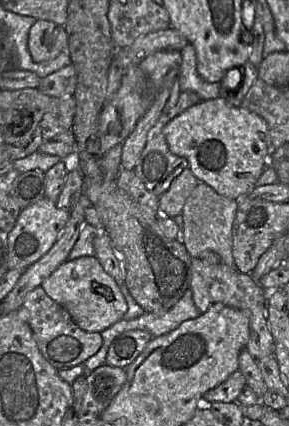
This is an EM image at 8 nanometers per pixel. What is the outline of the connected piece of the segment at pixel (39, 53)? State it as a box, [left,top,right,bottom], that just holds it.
[28,20,68,62]

